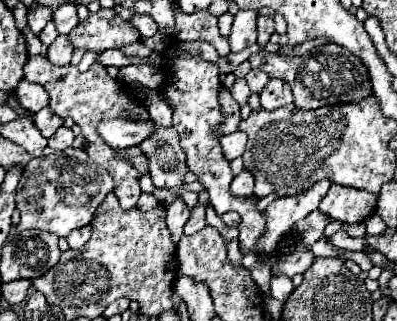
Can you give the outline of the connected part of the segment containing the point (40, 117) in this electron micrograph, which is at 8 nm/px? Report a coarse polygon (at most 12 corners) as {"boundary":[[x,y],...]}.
{"boundary":[[49,108],[35,114],[35,124],[45,138],[51,138],[63,118]]}

